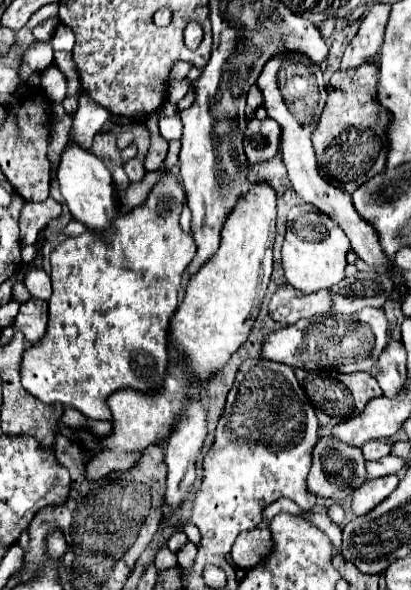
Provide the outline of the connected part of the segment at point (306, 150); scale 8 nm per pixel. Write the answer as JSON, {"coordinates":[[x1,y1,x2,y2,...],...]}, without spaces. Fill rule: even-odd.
{"coordinates":[[282,53,270,57,270,61,264,63,264,67,262,67,260,75,258,75,256,85,258,85,258,89,260,89,262,97,264,97,264,109,266,109,268,117,272,117,280,125,280,129,282,129,282,133,280,133,280,149,282,149,284,163,288,167,288,177,290,177,290,183,292,183,296,195,300,195,304,201,308,201,314,207,318,207,320,211,324,211,346,233,346,237,350,239,352,251,362,261,366,261,368,265,386,265,386,267,392,267,392,263,386,263,386,257,382,255,382,249,378,247,378,237,374,235,372,227,354,211,354,207,350,203,350,195,344,189,328,183,320,175,320,167,316,163,316,153,314,153,310,137,312,137,312,133,314,133,314,129,318,125,318,117,320,117,320,111,322,111,324,103,322,103,322,99,318,101,318,105,314,107,314,113,310,115,310,121,298,121,290,113,290,109,288,109,288,105,286,105,286,101,284,101,284,97,280,93,280,87,278,87,278,69,282,65,282,59,284,59]]}

